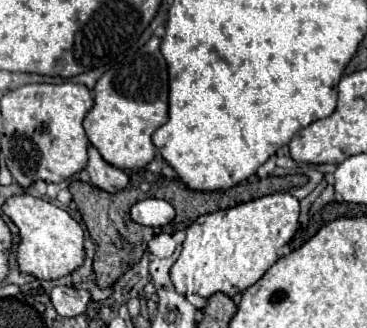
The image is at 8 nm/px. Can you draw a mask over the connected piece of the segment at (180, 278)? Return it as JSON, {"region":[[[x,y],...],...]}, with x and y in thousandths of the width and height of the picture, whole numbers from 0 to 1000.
{"region":[[[741,588],[676,619],[654,619],[643,631],[583,643],[567,655],[545,655],[507,704],[507,729],[496,741],[490,784],[463,820],[469,863],[490,899],[545,899],[556,912],[578,905],[583,893],[610,893],[621,905],[638,905],[643,893],[659,893],[681,869],[692,869],[757,790],[757,759],[796,729],[796,716],[812,698],[812,655],[817,625],[812,607],[790,588]]]}

